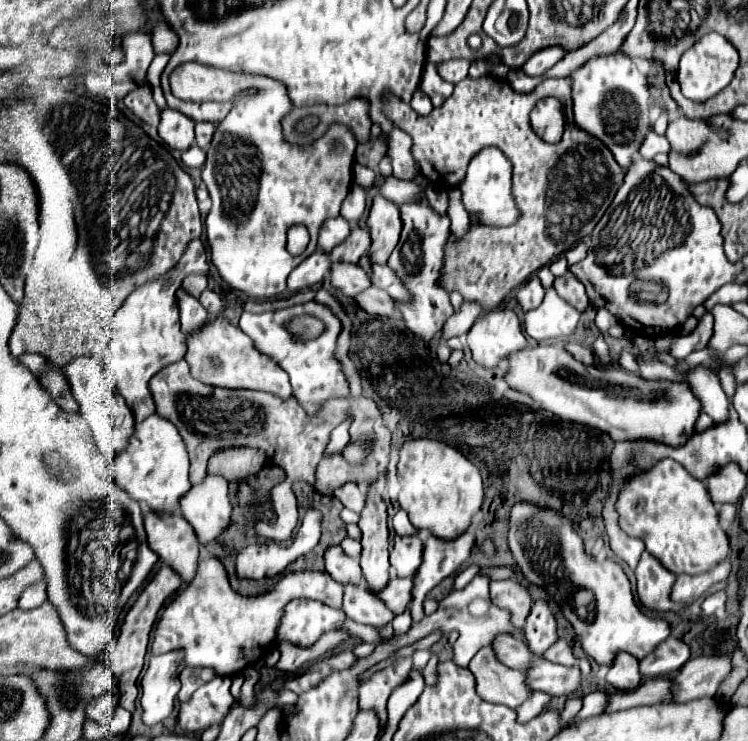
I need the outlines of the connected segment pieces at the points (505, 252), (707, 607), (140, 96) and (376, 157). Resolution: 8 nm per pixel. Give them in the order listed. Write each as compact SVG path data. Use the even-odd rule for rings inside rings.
M467 77L457 83L453 95L429 115L415 113L399 97L383 91L383 113L395 127L411 135L413 159L429 183L441 189L459 185L469 159L489 145L501 149L513 165L513 197L519 209L517 221L509 227L477 225L477 221L471 221L465 235L455 237L451 233L451 241L445 243L441 285L447 293L459 291L465 301L477 301L483 311L497 309L515 287L531 277L531 273L591 235L623 183L623 169L599 139L579 129L573 131L573 125L565 129L557 145L549 145L533 133L529 113L537 101L545 97L557 97L569 111L569 79L547 79L531 93L521 95L497 77Z
M719 591L719 593L711 595L711 597L707 597L705 603L701 605L703 615L707 615L707 617L709 615L715 615L717 609L725 609L725 603L727 603L727 593L725 591Z
M147 83L145 85L139 85L137 89L133 89L123 101L145 123L149 123L151 127L157 127L159 125L161 111L159 111L159 107L153 101L153 93L151 93L151 87Z
M369 139L367 143L357 145L355 161L357 161L359 165L377 169L379 161L383 159L383 155L385 155L385 143L383 143L383 139Z

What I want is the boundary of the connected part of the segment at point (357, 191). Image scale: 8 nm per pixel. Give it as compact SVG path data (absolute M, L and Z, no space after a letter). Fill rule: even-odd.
M353 185L341 205L341 215L347 221L359 221L363 213L365 213L365 189L359 185Z

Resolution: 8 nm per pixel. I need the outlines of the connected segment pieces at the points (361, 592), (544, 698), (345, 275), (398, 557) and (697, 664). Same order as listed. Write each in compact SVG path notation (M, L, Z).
M365 583L345 585L343 611L349 619L371 627L383 627L395 617L377 597L373 597L373 593L369 593L369 587Z
M531 691L531 695L533 695L533 697L529 697L529 701L525 701L523 705L519 705L519 707L515 709L515 711L517 711L517 721L519 721L519 723L525 723L525 721L533 719L535 715L539 715L539 713L547 710L546 705L553 698L539 691Z
M333 263L329 271L329 281L335 289L341 289L343 295L347 297L353 297L371 287L367 271L359 265L349 265L349 263Z
M395 535L391 543L389 561L397 569L399 577L413 577L421 565L423 541L417 535Z
M699 655L689 659L675 681L679 683L675 689L675 703L687 703L701 697L715 697L719 685L731 673L731 657L723 655Z

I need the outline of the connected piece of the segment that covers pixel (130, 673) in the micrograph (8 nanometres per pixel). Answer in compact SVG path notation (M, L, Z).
M163 565L155 575L153 579L145 585L145 589L141 591L141 595L137 597L135 605L129 609L129 613L125 615L123 619L123 625L119 629L119 635L117 635L117 641L111 643L105 651L105 655L101 657L101 661L117 675L117 681L119 681L119 689L121 689L121 707L125 707L127 711L135 711L135 701L139 697L139 687L137 687L137 679L141 675L141 669L143 669L143 657L145 657L145 651L147 651L147 641L149 641L149 631L153 629L153 623L157 619L157 613L159 609L163 607L165 599L173 593L173 591L179 591L183 585L181 577L167 565Z

